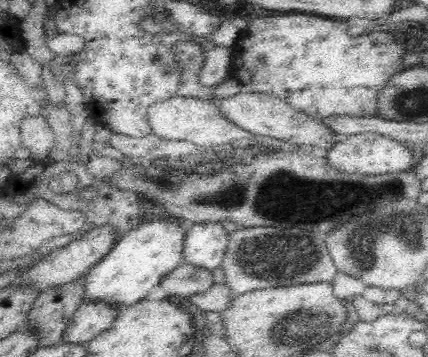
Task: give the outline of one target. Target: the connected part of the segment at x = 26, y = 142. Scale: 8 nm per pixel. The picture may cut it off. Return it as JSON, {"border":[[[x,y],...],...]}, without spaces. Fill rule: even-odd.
{"border":[[[42,115],[26,117],[20,125],[22,145],[30,151],[30,159],[35,162],[47,162],[48,153],[56,147],[51,126],[50,121]]]}

